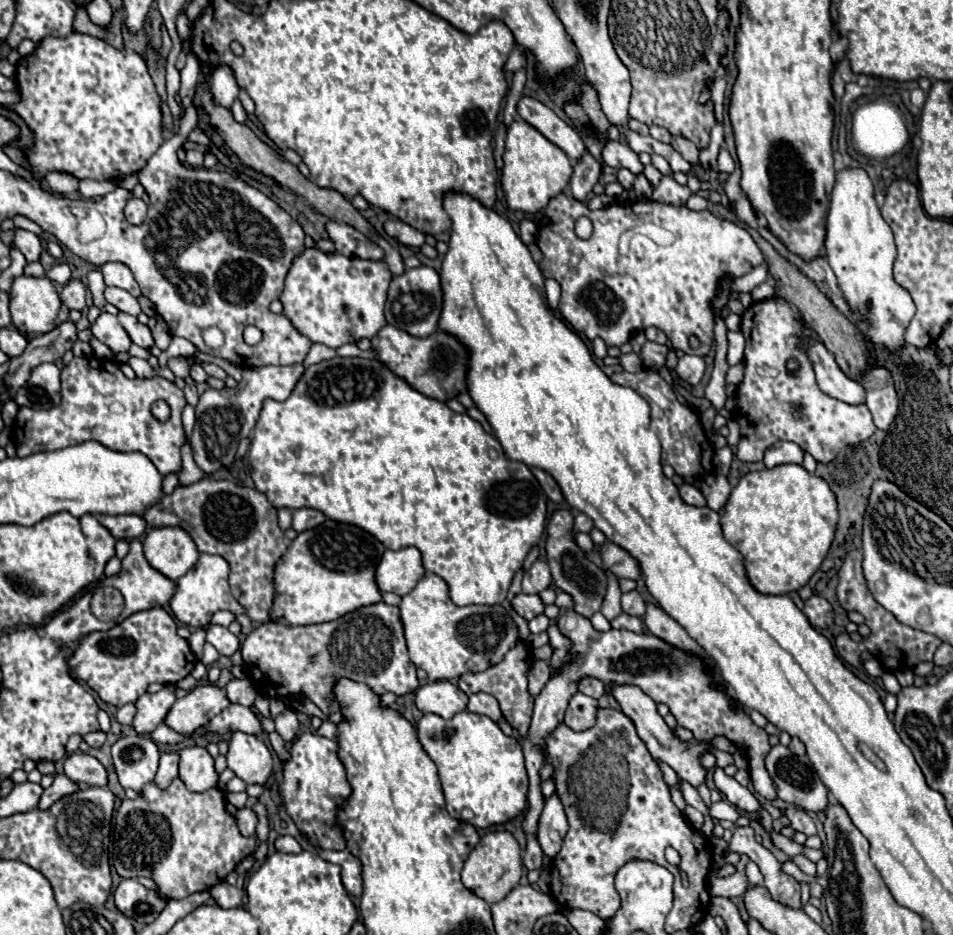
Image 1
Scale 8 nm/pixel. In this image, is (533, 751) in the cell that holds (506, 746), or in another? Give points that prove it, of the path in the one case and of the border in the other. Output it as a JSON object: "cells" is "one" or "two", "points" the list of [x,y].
{"cells":"two","points":[[521,743],[525,759],[525,768],[527,771],[529,781],[527,808],[525,808],[524,813]]}

